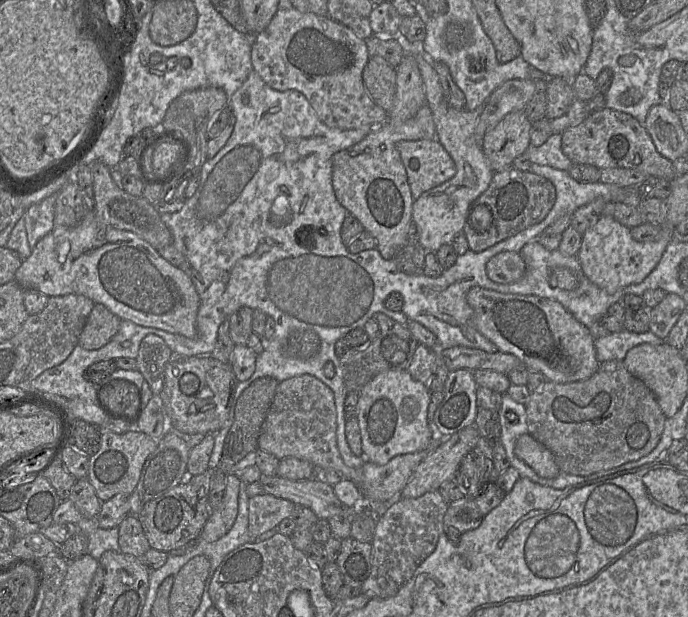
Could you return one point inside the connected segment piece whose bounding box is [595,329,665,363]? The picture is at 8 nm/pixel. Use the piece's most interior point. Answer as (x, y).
(614, 346)

